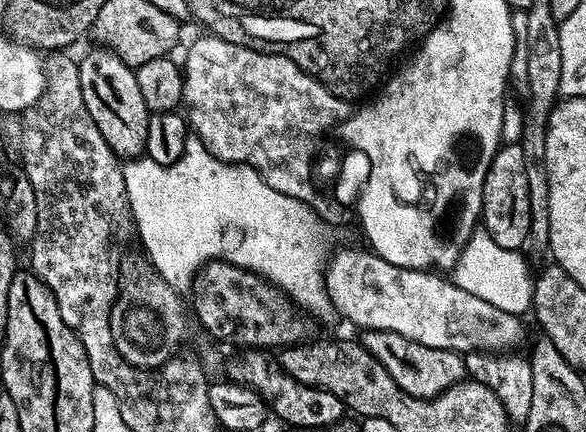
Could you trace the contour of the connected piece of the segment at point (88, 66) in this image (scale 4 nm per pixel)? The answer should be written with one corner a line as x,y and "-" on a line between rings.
97,46
97,51
92,51
83,60
79,60
81,77
82,98
85,107
90,111
90,116
98,125
102,137
106,139
106,145
119,157
140,157
145,154
146,129
148,128
149,109
146,101
142,101
142,93
138,90
136,72
128,67
116,56
116,52
109,51
107,47

